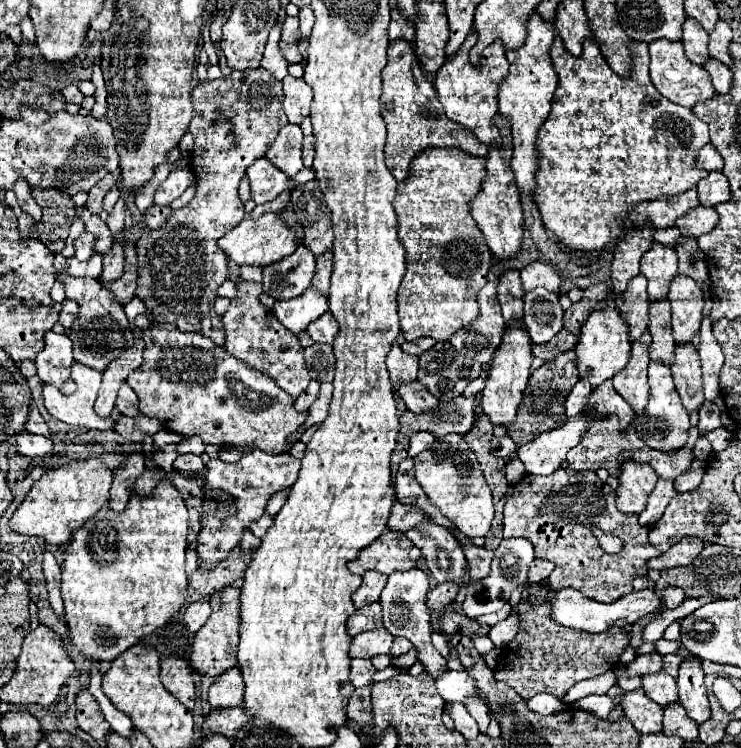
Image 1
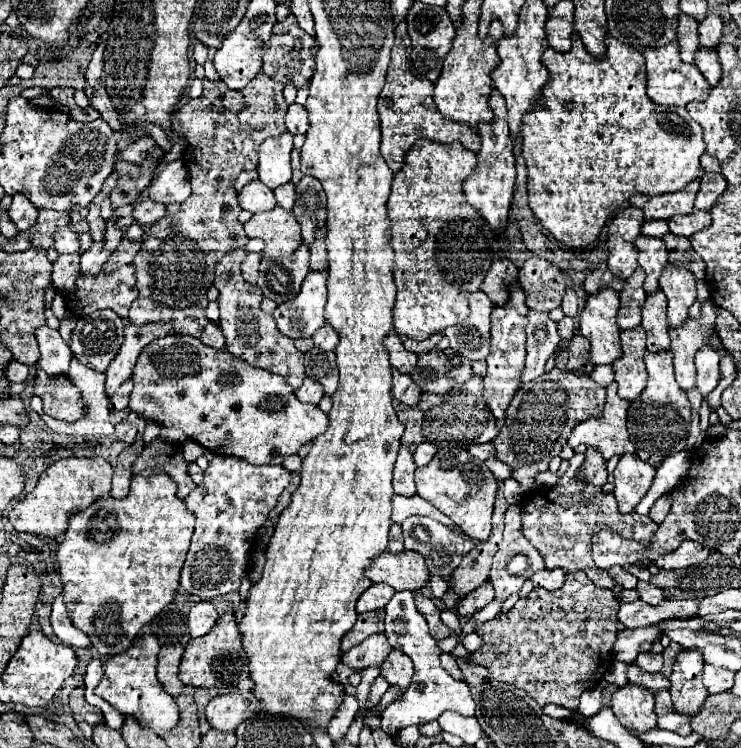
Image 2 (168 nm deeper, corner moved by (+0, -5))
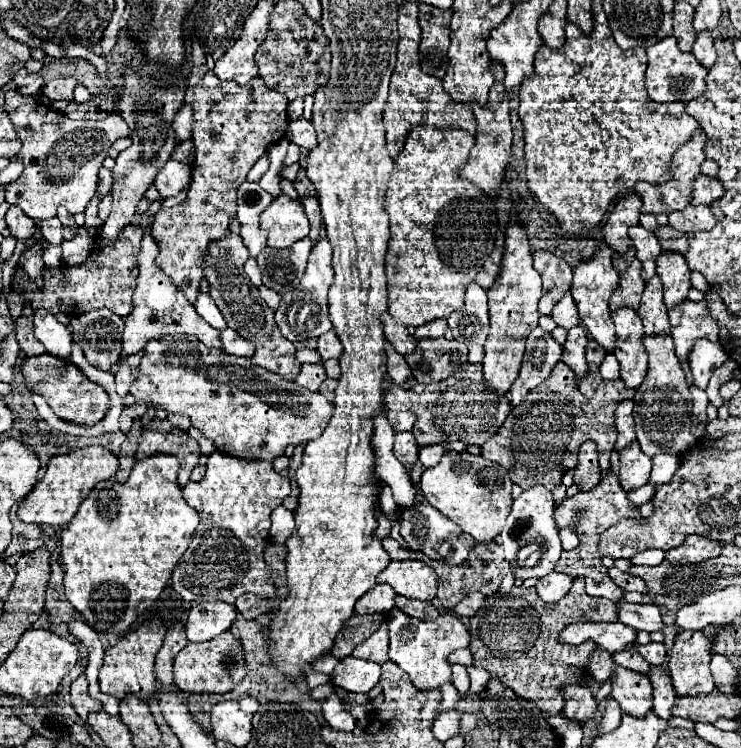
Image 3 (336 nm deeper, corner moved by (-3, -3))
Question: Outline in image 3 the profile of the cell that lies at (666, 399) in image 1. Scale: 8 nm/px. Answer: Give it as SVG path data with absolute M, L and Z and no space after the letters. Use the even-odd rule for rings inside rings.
M645 334L645 350L649 354L649 372L635 394L635 430L641 450L647 456L655 454L685 454L695 446L697 438L691 432L691 394L681 368L679 358L673 350L673 338L669 334Z

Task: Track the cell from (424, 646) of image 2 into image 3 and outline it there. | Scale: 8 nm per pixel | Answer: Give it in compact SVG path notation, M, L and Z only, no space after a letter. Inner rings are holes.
M393 608L387 614L387 624L389 624L389 660L395 662L401 670L405 670L419 690L437 688L445 682L451 682L451 666L447 664L447 654L451 654L461 646L469 646L471 642L467 626L457 616L443 614L433 622L421 622Z

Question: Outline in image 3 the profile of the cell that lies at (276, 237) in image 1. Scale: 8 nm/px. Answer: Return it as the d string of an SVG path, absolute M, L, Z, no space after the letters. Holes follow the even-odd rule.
M277 196L261 214L261 228L269 232L267 244L271 248L287 248L309 234L309 222L301 200Z

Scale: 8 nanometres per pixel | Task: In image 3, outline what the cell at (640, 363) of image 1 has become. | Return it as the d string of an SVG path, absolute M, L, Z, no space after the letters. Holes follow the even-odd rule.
M619 308L611 312L617 342L613 348L621 364L621 380L627 388L639 388L647 374L647 352L643 346L643 324L635 310Z

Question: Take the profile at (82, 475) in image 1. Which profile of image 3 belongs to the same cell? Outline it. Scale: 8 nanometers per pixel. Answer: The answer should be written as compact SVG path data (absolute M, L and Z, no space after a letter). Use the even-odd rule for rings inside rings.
M87 446L87 448L71 450L69 454L57 454L49 460L49 466L47 466L47 472L43 474L43 478L19 502L17 516L23 522L67 526L69 520L75 516L79 504L93 490L93 486L103 478L111 478L117 472L117 468L119 468L117 456L103 446Z

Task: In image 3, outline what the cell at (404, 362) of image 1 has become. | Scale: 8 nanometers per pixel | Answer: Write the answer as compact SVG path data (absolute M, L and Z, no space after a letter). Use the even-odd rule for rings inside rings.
M385 312L381 316L381 322L383 322L385 338L395 346L395 350L399 350L399 354L405 356L405 354L411 354L415 350L415 346L417 346L415 336L405 326L399 326L389 312Z

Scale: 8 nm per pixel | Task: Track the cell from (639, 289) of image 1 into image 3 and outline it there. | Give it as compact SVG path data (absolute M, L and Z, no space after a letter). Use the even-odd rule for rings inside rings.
M633 260L627 268L625 274L621 274L619 278L619 286L617 290L611 294L609 298L609 308L617 310L621 306L629 306L629 308L639 308L639 300L643 294L645 282L641 278L641 262Z

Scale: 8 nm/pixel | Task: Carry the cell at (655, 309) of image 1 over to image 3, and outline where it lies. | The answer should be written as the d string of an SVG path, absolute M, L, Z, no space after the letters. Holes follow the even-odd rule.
M657 276L645 282L645 290L643 290L637 314L641 316L647 334L669 332L667 306L663 304L663 286Z

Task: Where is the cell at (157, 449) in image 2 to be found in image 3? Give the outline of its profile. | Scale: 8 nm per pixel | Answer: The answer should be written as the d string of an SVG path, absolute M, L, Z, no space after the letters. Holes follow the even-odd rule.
M151 420L139 438L139 450L135 454L137 460L157 454L169 452L181 460L181 488L187 484L191 470L199 464L199 444L183 430L173 426L169 420Z

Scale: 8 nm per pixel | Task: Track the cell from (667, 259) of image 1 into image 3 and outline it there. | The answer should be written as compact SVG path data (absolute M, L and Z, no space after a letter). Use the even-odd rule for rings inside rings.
M631 226L629 238L633 242L637 260L641 260L641 264L643 264L641 276L643 276L643 280L649 280L651 276L655 276L655 260L657 260L659 252L661 252L659 240L655 238L653 232L645 230L643 226Z

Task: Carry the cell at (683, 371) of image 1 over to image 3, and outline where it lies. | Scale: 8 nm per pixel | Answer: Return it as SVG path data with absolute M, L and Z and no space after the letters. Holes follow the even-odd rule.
M683 302L669 310L671 322L671 338L675 342L675 354L681 362L687 360L693 344L701 338L715 342L719 338L719 328L711 320L707 310L707 302Z

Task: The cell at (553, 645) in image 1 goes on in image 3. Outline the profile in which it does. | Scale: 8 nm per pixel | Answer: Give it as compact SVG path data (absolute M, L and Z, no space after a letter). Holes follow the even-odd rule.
M575 578L569 594L555 604L545 604L535 588L513 586L509 592L497 592L483 602L483 608L469 620L471 652L475 666L485 668L493 678L511 688L519 698L531 700L547 714L559 714L565 698L559 692L565 684L577 684L587 672L589 654L597 648L593 642L567 646L559 642L563 626L577 620L615 622L615 604L607 598L593 598L585 594L585 580Z

